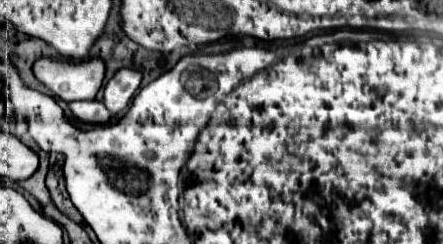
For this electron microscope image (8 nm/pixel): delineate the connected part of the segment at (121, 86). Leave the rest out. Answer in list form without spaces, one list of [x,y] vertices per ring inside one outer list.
[[[120,69],[104,87],[104,105],[110,109],[112,115],[124,111],[134,97],[136,89],[142,83],[142,73],[138,69]]]

